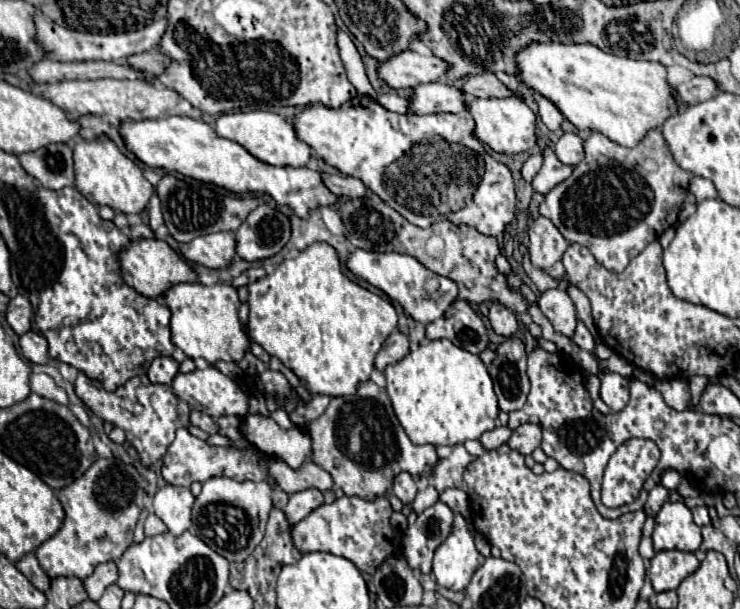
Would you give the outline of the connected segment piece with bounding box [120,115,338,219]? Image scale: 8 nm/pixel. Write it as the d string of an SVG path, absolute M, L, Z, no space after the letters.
M166 117L166 119L148 119L136 123L120 123L120 135L126 141L126 147L146 165L160 167L164 171L178 171L186 177L212 183L216 187L234 191L234 193L250 193L262 191L268 193L278 205L290 207L300 219L308 219L310 211L336 205L338 195L334 195L324 183L322 173L308 167L274 167L268 165L254 155L250 155L240 143L222 139L216 131L204 123L190 117Z

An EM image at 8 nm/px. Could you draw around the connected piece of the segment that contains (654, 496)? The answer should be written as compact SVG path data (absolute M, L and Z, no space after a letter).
M656 485L656 487L648 493L648 501L646 501L646 505L644 505L644 513L646 513L648 517L654 517L656 511L660 511L660 507L668 501L668 495L670 495L670 491L668 491L666 487Z

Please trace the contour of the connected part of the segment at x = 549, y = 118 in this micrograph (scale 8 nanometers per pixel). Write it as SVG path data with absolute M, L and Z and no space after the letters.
M534 95L534 99L538 101L538 107L540 107L540 119L544 121L544 125L546 125L550 131L560 129L562 121L564 121L562 111L560 111L550 99L546 99L546 97L542 97L542 95Z

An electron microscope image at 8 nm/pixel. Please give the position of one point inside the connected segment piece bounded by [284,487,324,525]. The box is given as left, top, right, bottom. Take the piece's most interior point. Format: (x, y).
(300, 504)

